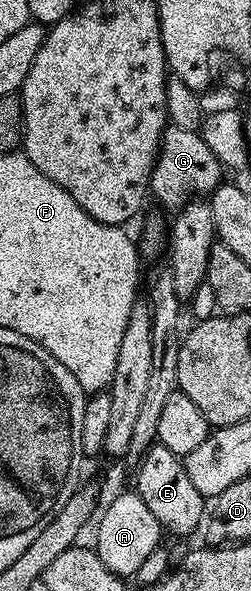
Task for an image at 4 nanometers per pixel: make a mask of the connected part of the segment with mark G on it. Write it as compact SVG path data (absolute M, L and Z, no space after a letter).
M170 125L163 130L163 140L159 143L159 155L155 159L155 168L151 171L149 191L153 199L155 195L156 201L168 213L179 211L180 208L191 202L196 193L212 192L224 182L224 179L223 164L217 161L213 149L209 149L209 145L205 145L199 131L177 129Z

